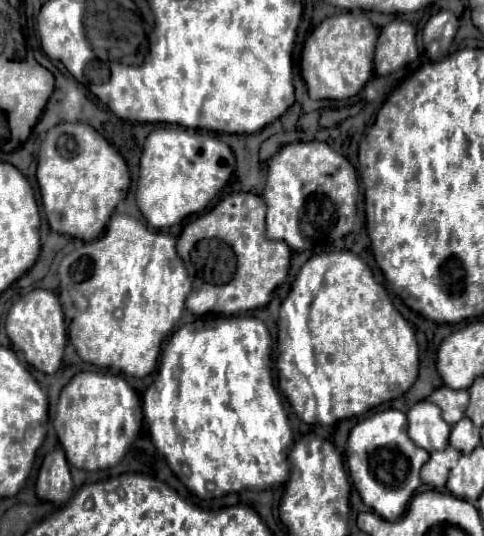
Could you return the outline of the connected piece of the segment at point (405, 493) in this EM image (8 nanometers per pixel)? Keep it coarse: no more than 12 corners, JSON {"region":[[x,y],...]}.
{"region":[[385,409],[357,423],[347,465],[363,503],[399,519],[429,459]]}

